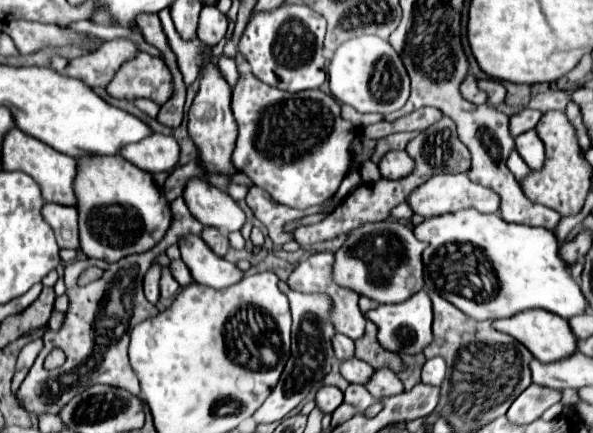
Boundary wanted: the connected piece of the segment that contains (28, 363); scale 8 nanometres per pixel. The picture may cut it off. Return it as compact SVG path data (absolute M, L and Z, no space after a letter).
M36 339L36 341L28 343L26 347L22 347L22 351L18 355L18 361L16 361L16 371L30 369L34 365L34 359L36 359L40 349L42 349L42 339Z

